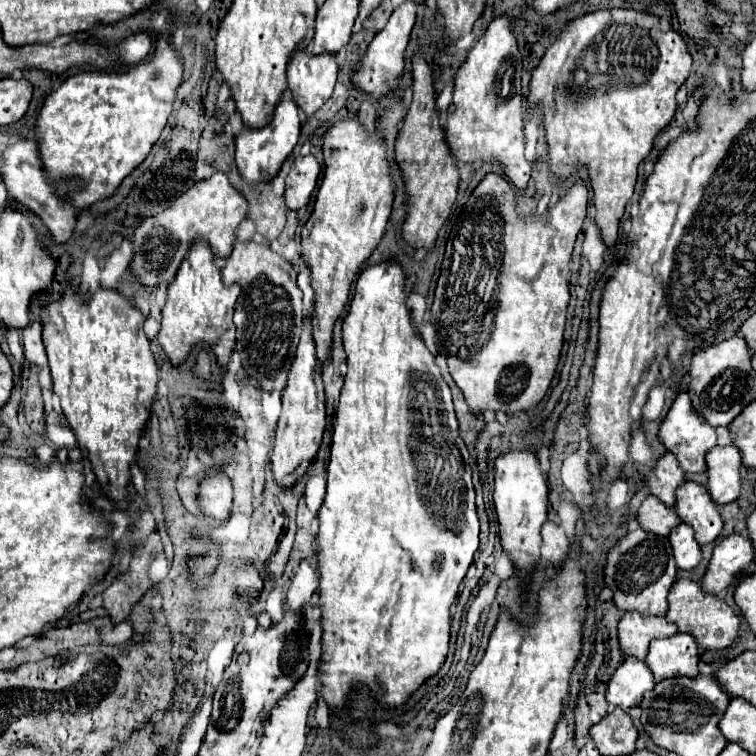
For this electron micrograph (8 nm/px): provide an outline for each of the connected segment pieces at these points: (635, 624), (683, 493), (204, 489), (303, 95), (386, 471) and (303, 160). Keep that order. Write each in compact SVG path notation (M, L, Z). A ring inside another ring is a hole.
M626 612L618 622L620 650L626 656L636 656L640 660L648 654L648 644L654 638L666 638L676 634L676 624L662 616L642 616L638 612Z
M684 482L676 490L674 510L682 522L694 528L694 538L698 544L708 544L716 540L724 526L718 506L712 502L708 490L694 482Z
M216 474L200 484L200 508L204 514L216 518L218 522L224 522L230 514L230 506L232 506L232 484L228 478Z
M296 52L292 56L292 62L288 64L288 90L292 92L294 104L306 116L314 116L328 102L328 98L334 92L336 78L338 78L338 64L334 58L326 58L326 54L312 56L308 52Z
M382 262L376 266L368 266L358 282L354 300L350 304L348 318L344 318L342 326L342 340L346 350L346 364L348 374L344 378L344 388L340 394L340 402L336 408L336 424L332 434L332 448L330 448L330 462L328 462L328 486L326 498L320 508L318 520L320 530L316 536L316 570L320 572L318 588L318 608L320 608L320 626L322 626L322 656L320 656L320 696L324 698L328 710L338 714L346 706L348 692L354 684L366 684L372 696L378 700L380 708L400 708L410 700L410 696L430 678L434 676L448 654L448 640L450 640L450 614L448 608L452 606L458 586L466 576L468 566L478 550L478 516L474 504L474 486L472 486L472 468L470 468L470 454L466 450L464 440L458 434L458 422L454 416L452 394L448 384L444 382L440 368L434 362L434 356L426 348L426 344L416 336L410 310L406 308L406 290L404 290L404 274L396 262ZM438 492L444 506L438 506Z
M298 156L286 176L286 208L300 210L308 204L320 176L320 164L314 156Z

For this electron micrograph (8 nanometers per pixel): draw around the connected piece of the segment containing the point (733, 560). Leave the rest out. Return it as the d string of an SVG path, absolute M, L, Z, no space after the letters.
M732 534L724 538L712 552L710 564L700 582L702 590L706 594L718 594L720 590L728 588L736 574L742 574L752 560L754 550L752 542L748 542L746 536Z

